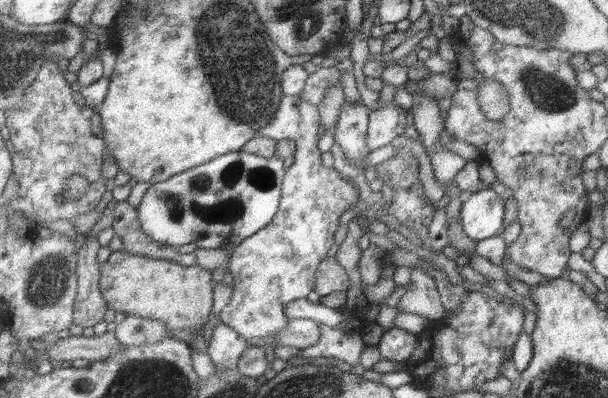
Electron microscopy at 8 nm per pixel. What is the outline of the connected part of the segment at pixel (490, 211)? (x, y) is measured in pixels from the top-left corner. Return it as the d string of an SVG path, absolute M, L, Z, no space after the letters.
M492 189L469 194L461 204L460 224L470 240L500 235L503 227L504 201Z

